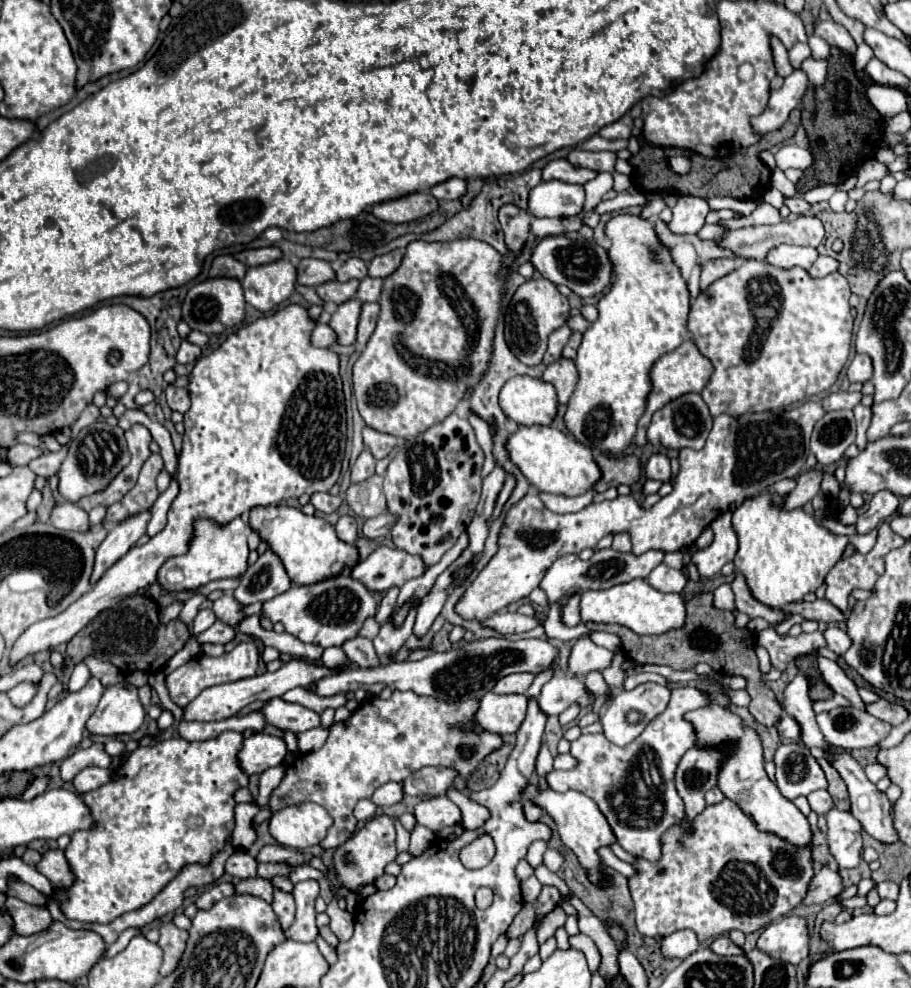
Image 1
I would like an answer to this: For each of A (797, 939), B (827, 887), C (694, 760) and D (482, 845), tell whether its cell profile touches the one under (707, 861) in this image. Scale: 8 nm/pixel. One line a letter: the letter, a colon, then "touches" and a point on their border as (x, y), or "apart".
A: touches (774, 921)
B: touches (809, 885)
C: touches (699, 813)
D: apart

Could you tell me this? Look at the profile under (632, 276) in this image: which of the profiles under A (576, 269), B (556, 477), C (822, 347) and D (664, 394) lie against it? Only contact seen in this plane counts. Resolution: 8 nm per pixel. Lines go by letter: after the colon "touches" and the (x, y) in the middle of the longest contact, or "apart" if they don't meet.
A: touches (612, 264)
B: touches (580, 442)
C: touches (687, 319)
D: touches (651, 385)

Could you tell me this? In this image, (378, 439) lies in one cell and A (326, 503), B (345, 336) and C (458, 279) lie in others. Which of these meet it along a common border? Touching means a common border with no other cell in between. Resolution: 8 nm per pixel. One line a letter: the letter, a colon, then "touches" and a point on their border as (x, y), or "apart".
A: apart
B: apart
C: touches (382, 431)

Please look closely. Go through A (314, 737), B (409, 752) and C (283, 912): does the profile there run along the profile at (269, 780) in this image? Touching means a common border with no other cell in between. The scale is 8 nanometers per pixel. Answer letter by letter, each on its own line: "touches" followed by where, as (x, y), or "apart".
A: apart
B: touches (277, 785)
C: apart

